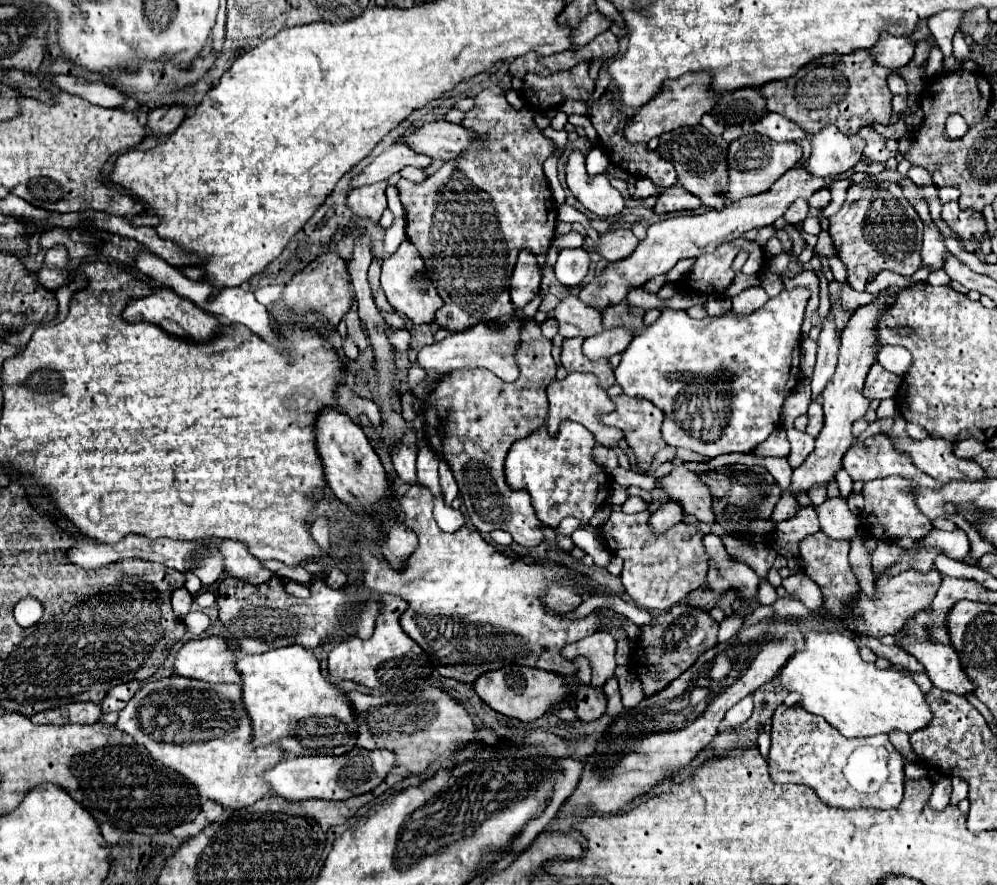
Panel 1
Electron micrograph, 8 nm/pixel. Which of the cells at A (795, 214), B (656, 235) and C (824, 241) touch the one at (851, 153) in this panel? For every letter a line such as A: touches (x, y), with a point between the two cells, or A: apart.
A: apart
B: touches (814, 175)
C: apart

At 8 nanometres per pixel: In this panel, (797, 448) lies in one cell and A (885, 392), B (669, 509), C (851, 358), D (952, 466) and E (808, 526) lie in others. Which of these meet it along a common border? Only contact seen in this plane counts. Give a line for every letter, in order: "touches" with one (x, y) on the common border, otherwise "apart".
A: apart
B: apart
C: touches (807, 456)
D: apart
E: apart

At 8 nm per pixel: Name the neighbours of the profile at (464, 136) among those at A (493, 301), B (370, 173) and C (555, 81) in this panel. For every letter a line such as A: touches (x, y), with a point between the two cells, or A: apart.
A: touches (467, 146)
B: touches (415, 150)
C: apart

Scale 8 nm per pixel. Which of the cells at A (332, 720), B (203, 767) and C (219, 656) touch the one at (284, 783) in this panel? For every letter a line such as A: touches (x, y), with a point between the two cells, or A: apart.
A: touches (318, 754)
B: touches (270, 768)
C: apart

